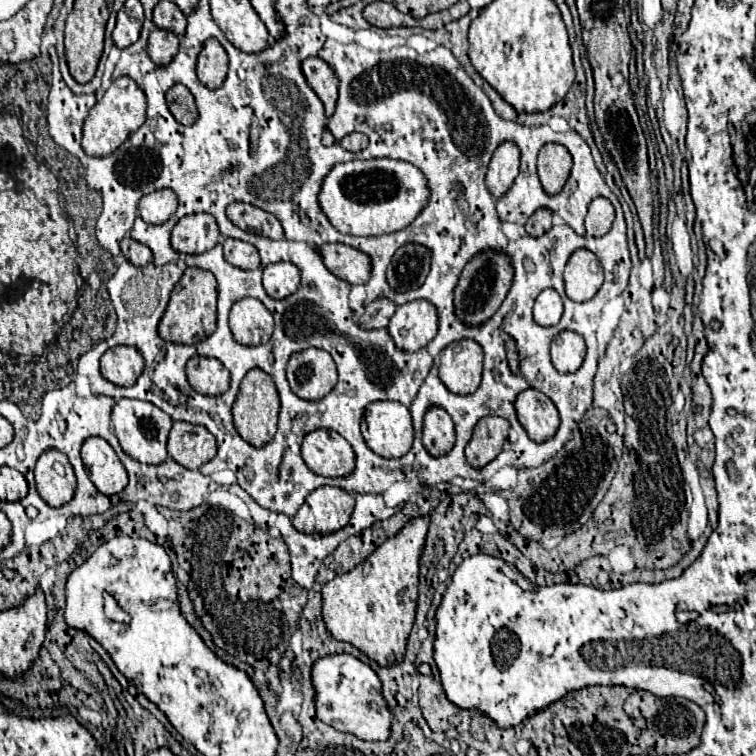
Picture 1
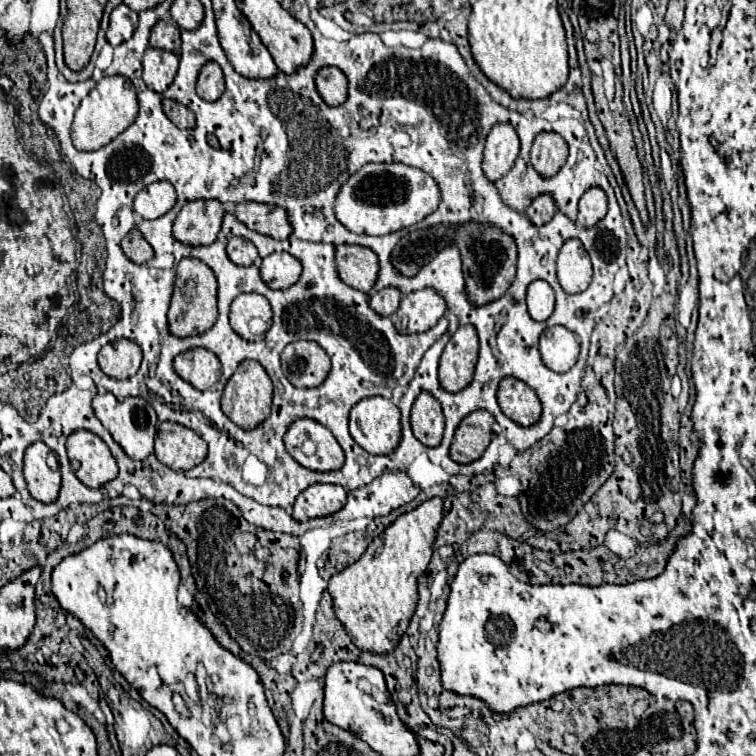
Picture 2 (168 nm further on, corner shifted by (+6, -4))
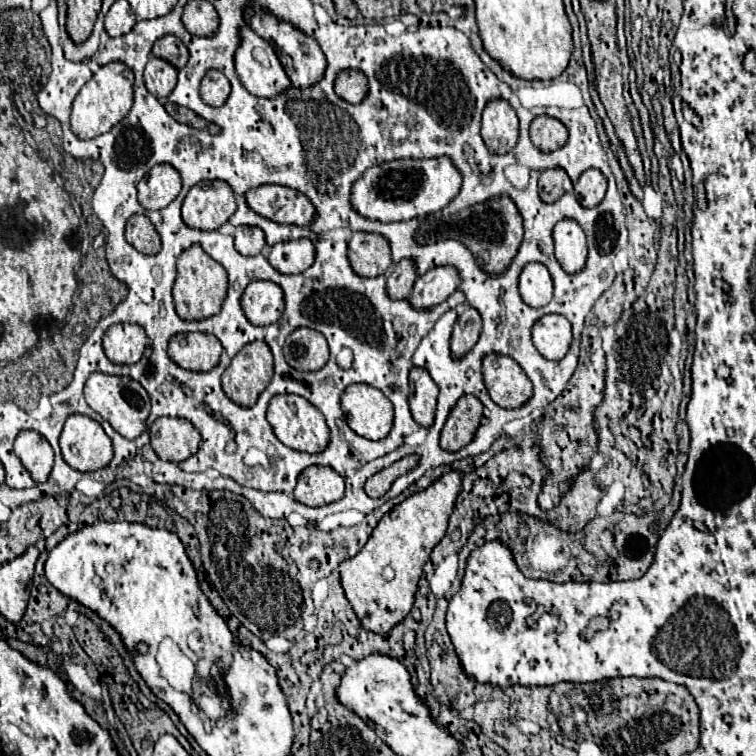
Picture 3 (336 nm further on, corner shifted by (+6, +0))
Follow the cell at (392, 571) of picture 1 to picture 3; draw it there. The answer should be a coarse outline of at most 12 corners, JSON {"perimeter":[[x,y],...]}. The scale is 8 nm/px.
{"perimeter":[[461,472],[411,494],[339,566],[367,630],[409,614]]}

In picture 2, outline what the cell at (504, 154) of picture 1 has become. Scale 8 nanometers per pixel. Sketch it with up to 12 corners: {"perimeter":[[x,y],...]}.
{"perimeter":[[511,124],[487,136],[483,172],[489,182],[505,176],[519,156]]}

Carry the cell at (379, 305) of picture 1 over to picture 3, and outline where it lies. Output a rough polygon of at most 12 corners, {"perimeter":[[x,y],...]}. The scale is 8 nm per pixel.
{"perimeter":[[403,258],[387,272],[391,298],[407,298],[417,280],[413,260]]}

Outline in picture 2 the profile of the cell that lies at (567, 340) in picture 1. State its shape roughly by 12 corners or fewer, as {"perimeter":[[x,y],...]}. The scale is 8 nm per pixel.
{"perimeter":[[553,326],[541,334],[547,368],[567,372],[579,342],[571,330]]}

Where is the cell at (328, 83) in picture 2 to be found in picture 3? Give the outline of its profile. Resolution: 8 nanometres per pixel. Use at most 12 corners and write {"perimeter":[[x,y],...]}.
{"perimeter":[[343,70],[335,92],[349,104],[367,96],[361,70]]}

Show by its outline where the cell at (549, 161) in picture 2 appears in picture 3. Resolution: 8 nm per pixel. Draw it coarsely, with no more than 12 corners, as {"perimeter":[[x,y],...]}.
{"perimeter":[[537,116],[531,122],[531,142],[543,152],[567,142],[565,124]]}

